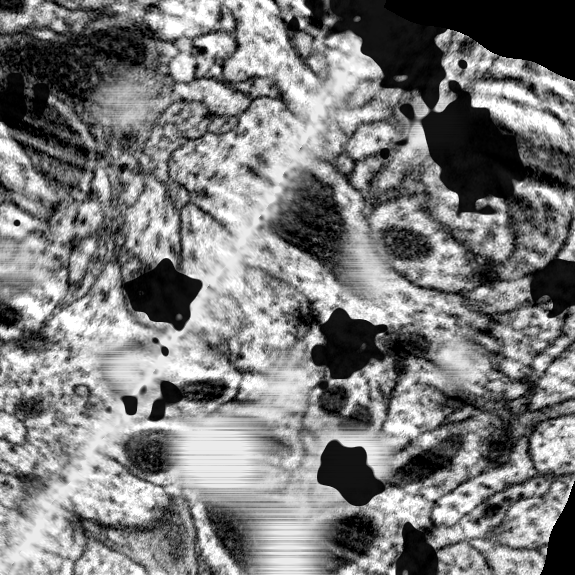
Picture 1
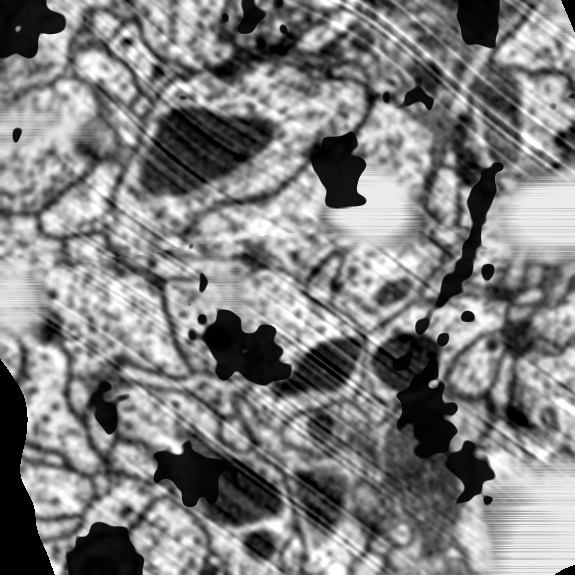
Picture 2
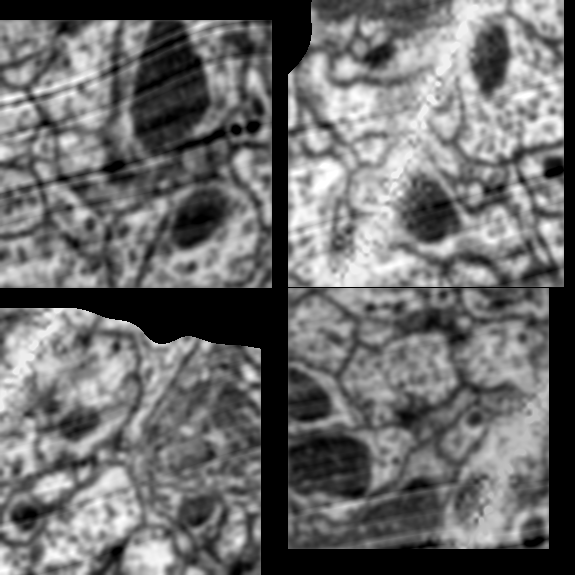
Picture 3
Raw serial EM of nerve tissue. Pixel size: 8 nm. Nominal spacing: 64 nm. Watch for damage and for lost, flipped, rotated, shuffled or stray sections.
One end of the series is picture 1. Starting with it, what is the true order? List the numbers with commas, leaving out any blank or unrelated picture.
1, 2, 3

